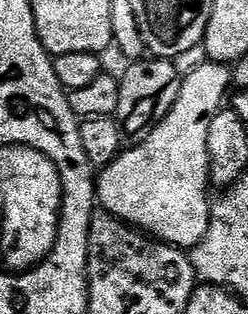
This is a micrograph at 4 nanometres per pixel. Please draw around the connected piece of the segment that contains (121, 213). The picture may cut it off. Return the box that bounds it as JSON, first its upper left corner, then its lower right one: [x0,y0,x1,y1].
[99,61,232,248]

